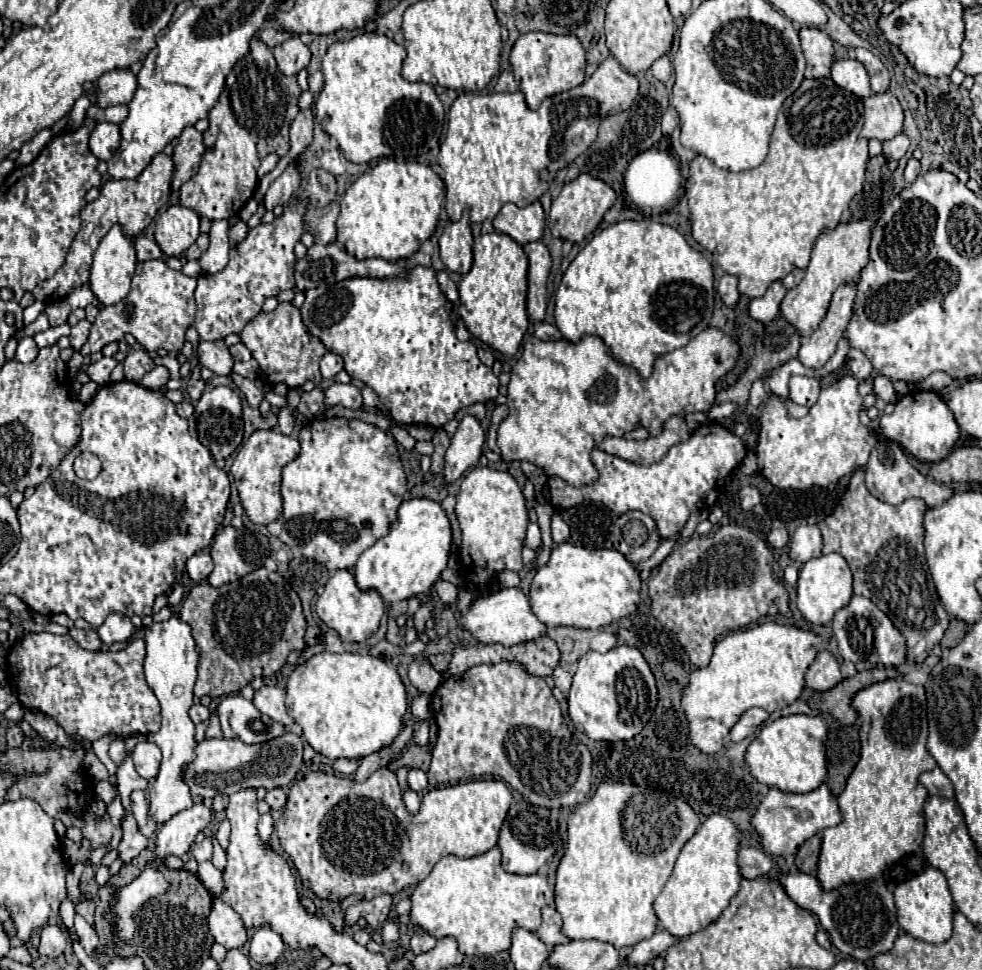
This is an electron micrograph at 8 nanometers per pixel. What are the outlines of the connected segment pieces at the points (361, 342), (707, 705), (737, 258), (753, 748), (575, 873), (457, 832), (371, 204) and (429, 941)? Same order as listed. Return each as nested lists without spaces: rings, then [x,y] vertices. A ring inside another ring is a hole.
[[[416,266],[408,278],[350,278],[334,286],[318,286],[306,290],[306,300],[300,308],[308,332],[322,340],[322,344],[344,358],[344,370],[350,378],[362,380],[370,386],[390,416],[400,424],[422,424],[442,428],[454,414],[470,404],[488,402],[498,396],[498,378],[492,368],[484,366],[476,356],[472,342],[460,342],[450,320],[452,302],[442,294],[436,272],[432,268]]]
[[[776,622],[756,624],[724,636],[716,644],[710,664],[690,674],[682,696],[694,746],[704,754],[714,754],[724,746],[726,734],[748,708],[760,706],[766,712],[776,712],[794,704],[804,688],[804,672],[814,662],[820,646],[828,646],[824,634]]]
[[[832,78],[804,80],[780,108],[770,152],[758,168],[728,172],[700,154],[690,162],[690,176],[684,188],[690,206],[692,238],[716,256],[716,262],[726,274],[738,278],[740,294],[758,298],[772,282],[786,278],[794,268],[806,268],[818,234],[824,228],[834,228],[842,220],[850,200],[862,192],[866,164],[870,160],[868,140],[860,136],[862,126],[864,106],[858,96],[838,88]]]
[[[784,716],[766,724],[760,734],[752,740],[746,750],[746,762],[750,774],[770,786],[780,788],[782,792],[810,792],[816,790],[826,780],[826,734],[828,722],[822,716]]]
[[[622,782],[600,784],[596,788],[596,792],[592,794],[592,798],[588,798],[584,804],[578,804],[574,808],[574,812],[570,814],[570,818],[568,818],[568,844],[566,844],[566,852],[560,860],[560,866],[556,870],[556,910],[560,912],[562,922],[564,922],[562,932],[572,940],[590,940],[590,938],[594,938],[594,940],[600,940],[600,942],[610,942],[616,948],[624,948],[624,946],[628,948],[628,946],[638,944],[640,940],[650,938],[656,932],[656,926],[658,926],[658,916],[654,912],[654,900],[660,894],[666,880],[670,878],[674,862],[676,862],[682,846],[694,836],[698,826],[700,826],[700,820],[698,820],[696,812],[680,798],[670,798],[668,800],[666,794],[662,794],[662,792],[654,792],[650,788],[640,788],[640,786],[634,786],[634,784],[622,784]],[[654,798],[664,798],[664,802],[658,804],[658,802],[654,802]]]
[[[388,768],[376,770],[366,782],[354,782],[346,776],[308,772],[292,784],[286,808],[276,822],[282,848],[294,862],[302,886],[320,900],[344,900],[350,894],[364,894],[366,900],[378,894],[398,894],[410,884],[422,882],[434,864],[448,854],[472,858],[496,846],[502,822],[508,814],[512,792],[502,780],[474,780],[456,786],[428,790],[422,798],[420,812],[410,816],[400,798],[396,774]]]
[[[392,158],[380,160],[374,168],[364,172],[352,186],[344,192],[340,200],[340,214],[336,220],[338,242],[344,244],[346,252],[358,260],[366,258],[382,258],[388,262],[410,258],[420,250],[424,240],[428,240],[438,224],[438,216],[444,202],[444,182],[430,166],[418,162],[396,162]]]
[[[416,930],[416,932],[412,934],[412,940],[410,940],[410,948],[412,948],[414,954],[428,952],[428,950],[434,948],[434,944],[436,944],[436,938],[430,936],[430,934],[424,932],[424,930]]]

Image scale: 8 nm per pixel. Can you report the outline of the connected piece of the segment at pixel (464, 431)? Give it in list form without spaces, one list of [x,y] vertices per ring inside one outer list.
[[[466,414],[452,436],[452,444],[446,450],[446,462],[444,462],[444,480],[454,482],[458,480],[464,472],[474,468],[482,456],[482,446],[484,446],[484,430],[480,422]]]

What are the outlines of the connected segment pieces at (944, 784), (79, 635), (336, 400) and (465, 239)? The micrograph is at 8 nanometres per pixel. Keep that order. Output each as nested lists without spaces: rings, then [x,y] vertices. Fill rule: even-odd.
[[[934,768],[932,772],[924,772],[920,776],[920,782],[926,786],[926,790],[932,796],[946,796],[948,800],[954,798],[954,786],[940,768]]]
[[[70,628],[70,636],[86,650],[98,650],[98,632],[94,628],[90,630],[78,630],[78,628]]]
[[[332,384],[326,390],[326,406],[344,406],[344,408],[352,408],[358,410],[362,408],[362,394],[354,384]]]
[[[464,210],[458,222],[452,222],[444,228],[444,234],[438,240],[440,258],[450,272],[466,274],[472,266],[472,228],[470,212]]]

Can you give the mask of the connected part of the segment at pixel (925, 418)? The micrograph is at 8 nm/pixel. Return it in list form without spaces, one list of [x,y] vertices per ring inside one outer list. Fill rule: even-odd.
[[[912,392],[902,396],[896,402],[892,414],[880,416],[880,430],[884,432],[884,436],[898,442],[912,456],[924,462],[942,460],[952,450],[954,442],[960,438],[960,430],[952,412],[936,392]]]

